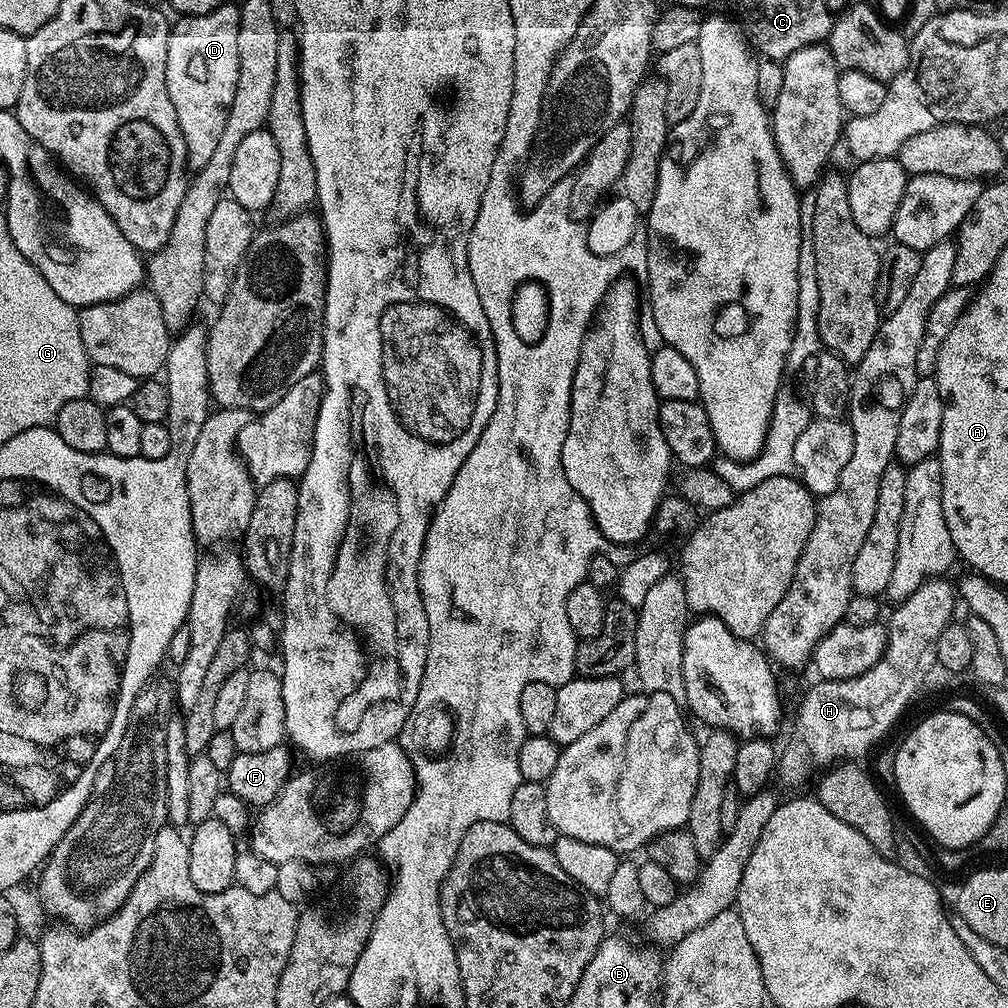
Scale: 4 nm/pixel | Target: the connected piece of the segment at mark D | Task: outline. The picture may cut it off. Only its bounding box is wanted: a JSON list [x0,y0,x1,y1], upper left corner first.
[166,2,240,170]

